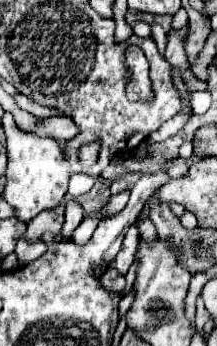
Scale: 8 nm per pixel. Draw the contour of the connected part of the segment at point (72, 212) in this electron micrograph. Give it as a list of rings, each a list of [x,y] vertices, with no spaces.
[[[69,199],[65,203],[65,223],[63,223],[63,229],[61,229],[61,235],[67,239],[71,235],[71,231],[81,223],[83,219],[83,207],[79,201],[75,199]]]

